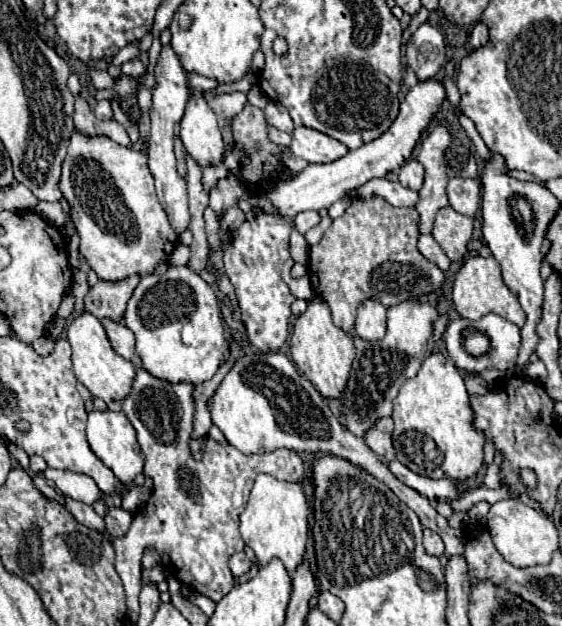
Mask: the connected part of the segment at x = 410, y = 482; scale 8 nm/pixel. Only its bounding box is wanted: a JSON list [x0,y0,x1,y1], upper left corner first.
[386,461,458,501]

